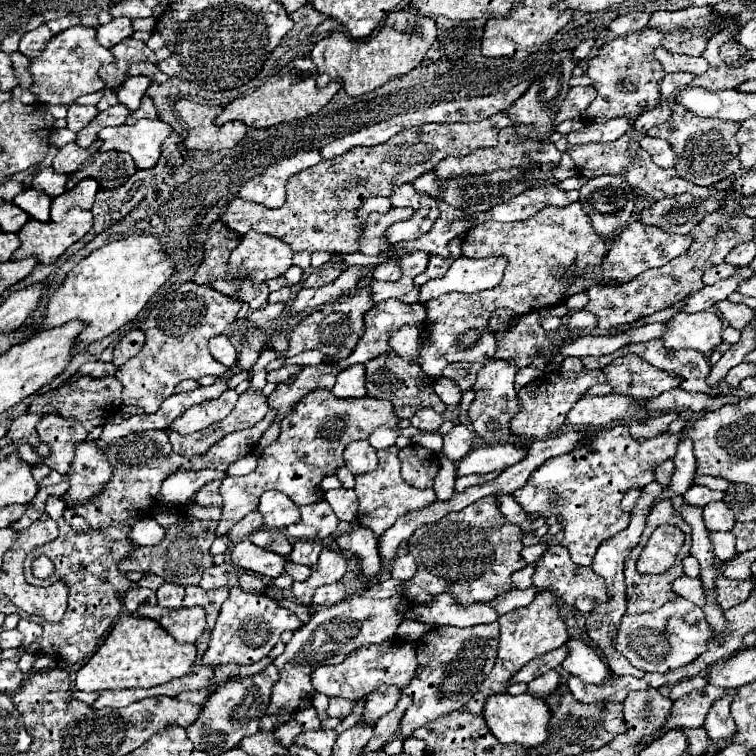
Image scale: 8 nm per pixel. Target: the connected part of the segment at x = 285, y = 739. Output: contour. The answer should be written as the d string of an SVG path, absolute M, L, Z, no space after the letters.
M291 720L291 722L287 722L287 724L281 724L281 726L277 728L275 736L279 736L283 748L289 748L289 746L293 744L293 738L295 738L299 732L301 732L301 726Z

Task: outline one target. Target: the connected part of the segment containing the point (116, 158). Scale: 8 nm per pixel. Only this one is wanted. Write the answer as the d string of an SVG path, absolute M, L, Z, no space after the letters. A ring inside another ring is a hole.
M97 152L91 154L89 162L67 178L65 188L71 190L83 178L95 178L101 188L117 188L129 180L129 176L137 172L133 160L125 152Z

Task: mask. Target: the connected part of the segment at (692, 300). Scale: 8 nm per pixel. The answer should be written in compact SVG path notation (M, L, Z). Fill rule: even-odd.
M743 266L737 270L737 274L733 274L733 278L727 278L723 282L715 282L711 286L703 286L699 292L695 292L687 298L687 306L683 310L691 312L691 314L709 310L715 302L725 300L731 292L735 292L741 282L749 280L749 276L755 276L755 272L749 270L749 266Z

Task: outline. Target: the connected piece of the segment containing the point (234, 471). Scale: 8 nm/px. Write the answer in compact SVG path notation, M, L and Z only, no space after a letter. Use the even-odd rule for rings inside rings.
M251 452L251 454L239 458L237 462L233 462L233 466L229 466L227 474L229 474L229 476L243 476L243 474L253 472L255 466L257 466L257 458L259 458L259 456L257 456L255 452Z

